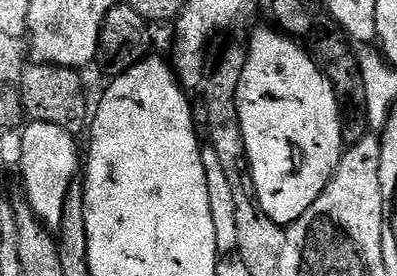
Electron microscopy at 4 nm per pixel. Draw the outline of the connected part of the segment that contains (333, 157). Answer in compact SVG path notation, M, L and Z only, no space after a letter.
M277 28L258 29L250 37L250 50L246 62L240 65L240 87L238 88L238 110L240 127L244 131L246 160L250 162L250 179L254 195L268 219L289 227L320 199L324 187L332 179L342 158L342 113L338 110L340 98L333 83L326 77L322 66L313 56L301 49L295 38Z

